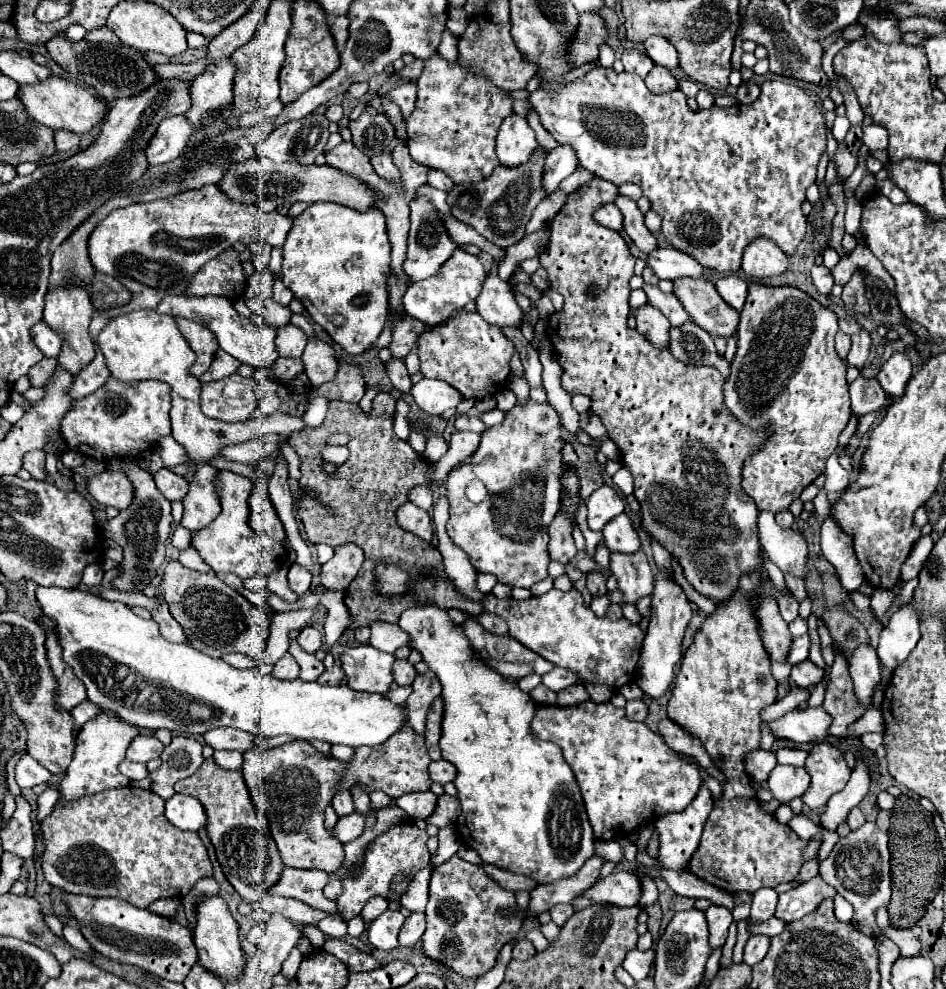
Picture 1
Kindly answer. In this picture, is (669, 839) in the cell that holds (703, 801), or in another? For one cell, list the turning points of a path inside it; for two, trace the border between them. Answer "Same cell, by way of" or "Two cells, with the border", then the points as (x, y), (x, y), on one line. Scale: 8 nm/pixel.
Same cell, by way of (698, 814), (664, 830)

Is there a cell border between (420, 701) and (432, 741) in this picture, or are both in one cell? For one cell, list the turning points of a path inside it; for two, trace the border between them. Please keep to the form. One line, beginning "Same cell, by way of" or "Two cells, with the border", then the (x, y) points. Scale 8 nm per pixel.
Two cells, with the border (424, 735), (428, 710), (430, 709), (432, 702), (438, 696), (441, 696)

